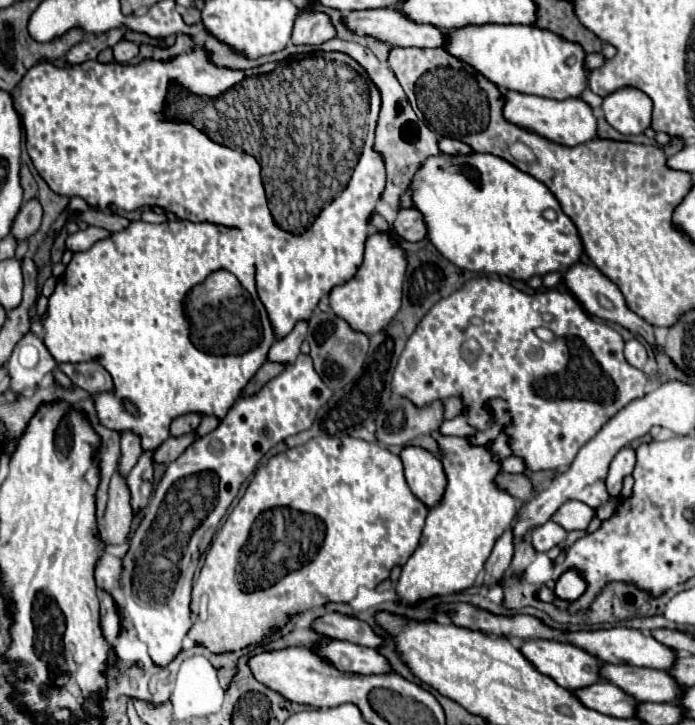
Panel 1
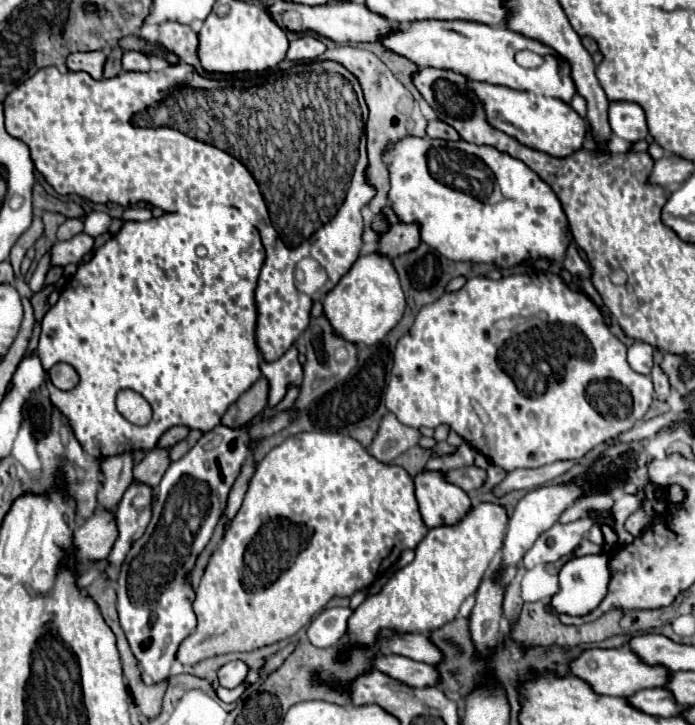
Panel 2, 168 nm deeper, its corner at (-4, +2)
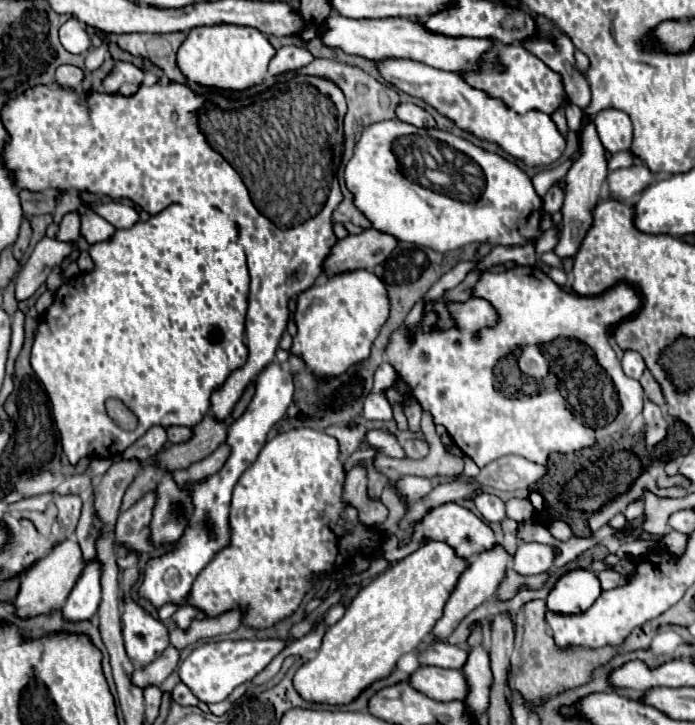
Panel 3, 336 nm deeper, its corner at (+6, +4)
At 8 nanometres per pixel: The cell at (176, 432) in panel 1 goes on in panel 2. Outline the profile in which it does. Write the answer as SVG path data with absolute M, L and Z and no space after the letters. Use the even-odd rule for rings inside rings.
M184 425L170 427L170 429L164 433L164 439L160 439L158 447L172 447L172 445L176 445L178 441L182 441L188 433L190 433L190 429L188 429L188 427L184 427Z

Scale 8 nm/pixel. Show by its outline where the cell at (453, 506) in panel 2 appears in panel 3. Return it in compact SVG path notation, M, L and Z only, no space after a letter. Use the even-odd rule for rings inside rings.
M446 503L446 505L440 505L436 509L432 509L416 527L414 527L414 537L412 541L406 545L406 547L400 547L397 537L395 535L387 536L383 539L382 549L383 557L390 563L394 561L400 561L404 559L406 555L414 553L420 545L420 541L424 539L434 539L434 541L442 541L442 543L448 543L454 553L462 559L470 559L472 555L478 555L478 553L484 553L488 549L494 549L498 545L498 539L494 537L494 531L484 523L480 521L472 511L460 507L458 503Z

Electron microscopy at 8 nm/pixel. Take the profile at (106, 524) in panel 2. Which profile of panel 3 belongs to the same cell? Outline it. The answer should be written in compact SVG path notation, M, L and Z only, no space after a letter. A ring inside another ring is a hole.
M68 539L62 545L50 549L50 553L42 561L38 561L38 565L34 565L34 569L28 569L24 581L20 583L20 591L18 591L16 599L12 601L16 617L30 619L36 615L50 615L50 613L58 611L64 605L72 587L76 585L82 569L84 569L84 561L82 561L78 543Z

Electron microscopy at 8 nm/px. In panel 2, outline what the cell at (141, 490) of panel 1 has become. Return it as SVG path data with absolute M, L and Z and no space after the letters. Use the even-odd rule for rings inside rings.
M132 481L132 485L126 489L116 509L116 523L118 523L120 535L114 543L114 549L108 555L108 561L112 567L124 561L132 543L144 533L146 525L150 523L152 501L154 501L154 487L146 483Z

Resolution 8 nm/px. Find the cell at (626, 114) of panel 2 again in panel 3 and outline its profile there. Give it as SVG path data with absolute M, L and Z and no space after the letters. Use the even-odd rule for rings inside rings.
M604 109L594 119L598 137L608 153L626 151L632 145L632 121L626 113L618 109Z

